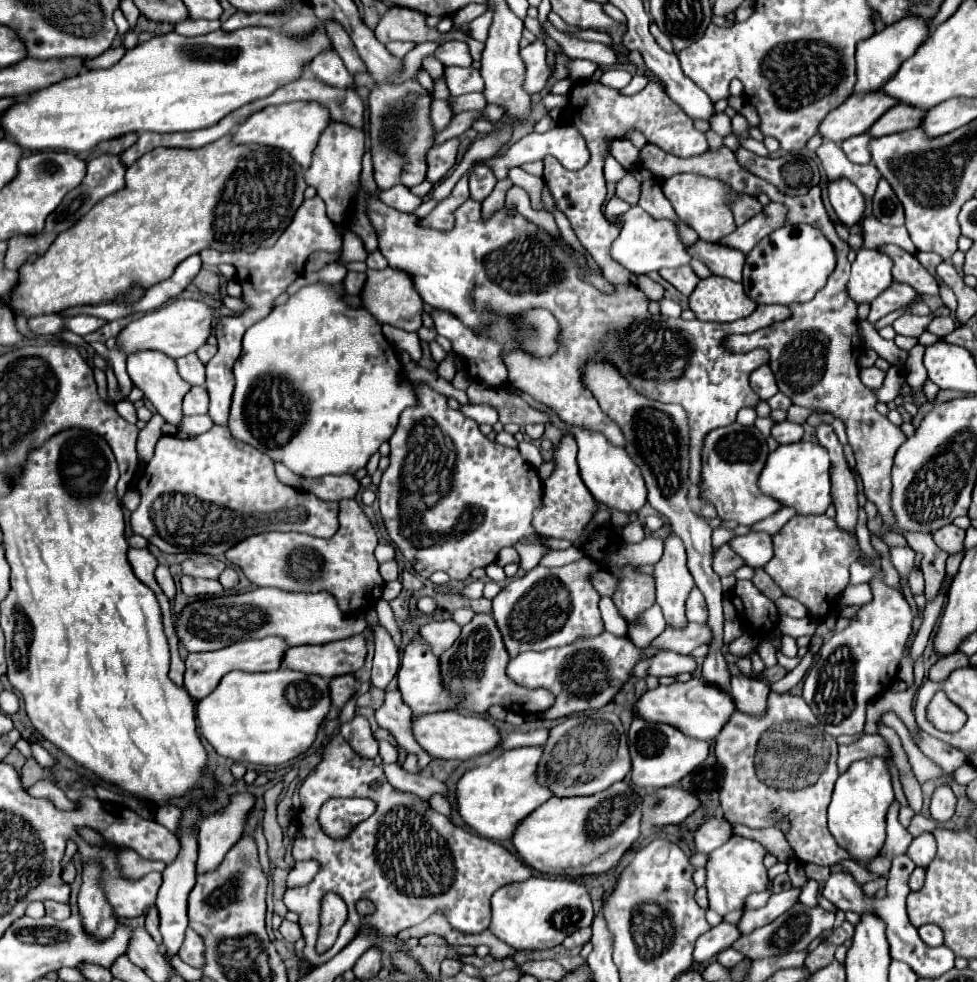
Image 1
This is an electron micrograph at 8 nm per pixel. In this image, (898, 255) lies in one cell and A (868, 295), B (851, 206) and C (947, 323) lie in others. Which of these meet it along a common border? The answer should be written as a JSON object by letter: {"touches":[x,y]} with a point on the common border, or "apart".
{"A":{"touches":[891,260]},"B":"apart","C":"apart"}

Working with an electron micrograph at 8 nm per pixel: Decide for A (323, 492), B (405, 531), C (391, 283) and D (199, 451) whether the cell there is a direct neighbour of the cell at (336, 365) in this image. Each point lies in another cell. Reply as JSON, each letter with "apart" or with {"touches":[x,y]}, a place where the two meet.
{"A":{"touches":[328,475]},"B":{"touches":[404,409]},"C":{"touches":[371,314]},"D":{"touches":[249,444]}}

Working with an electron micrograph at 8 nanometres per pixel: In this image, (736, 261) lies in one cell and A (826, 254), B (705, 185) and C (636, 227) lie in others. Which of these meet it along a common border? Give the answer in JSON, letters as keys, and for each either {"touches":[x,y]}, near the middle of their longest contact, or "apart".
{"A":{"touches":[743,268]},"B":{"touches":[708,241]},"C":{"touches":[688,252]}}

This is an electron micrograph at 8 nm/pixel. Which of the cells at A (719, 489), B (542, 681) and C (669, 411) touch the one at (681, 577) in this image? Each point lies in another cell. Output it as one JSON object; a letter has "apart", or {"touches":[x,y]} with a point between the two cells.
{"A":"apart","B":{"touches":[678,626]},"C":{"touches":[685,552]}}

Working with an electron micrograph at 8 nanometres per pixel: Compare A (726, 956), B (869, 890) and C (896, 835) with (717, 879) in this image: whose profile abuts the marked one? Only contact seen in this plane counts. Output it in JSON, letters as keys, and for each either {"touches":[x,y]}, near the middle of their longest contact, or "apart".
{"A":"apart","B":"apart","C":"apart"}

